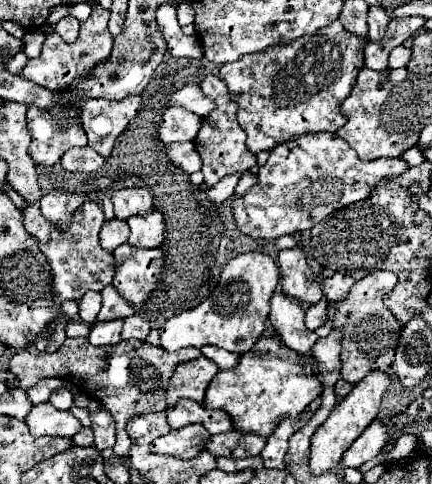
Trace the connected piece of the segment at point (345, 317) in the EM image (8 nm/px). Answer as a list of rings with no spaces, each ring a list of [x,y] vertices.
[[[373,272],[361,280],[357,280],[351,288],[351,294],[345,302],[335,302],[337,314],[333,318],[333,326],[343,330],[341,340],[341,378],[345,382],[359,382],[371,370],[387,370],[393,362],[393,354],[397,348],[397,338],[401,332],[401,324],[393,318],[393,314],[385,308],[383,296],[389,294],[397,284],[397,276],[393,272]]]

